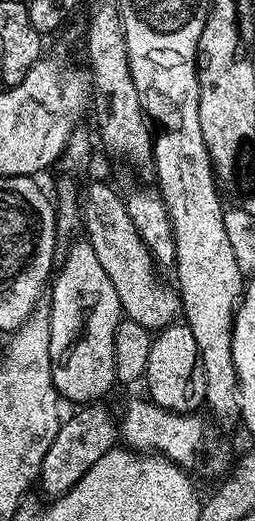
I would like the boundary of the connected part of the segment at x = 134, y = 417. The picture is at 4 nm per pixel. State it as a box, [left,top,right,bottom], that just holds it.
[118,398,234,478]

